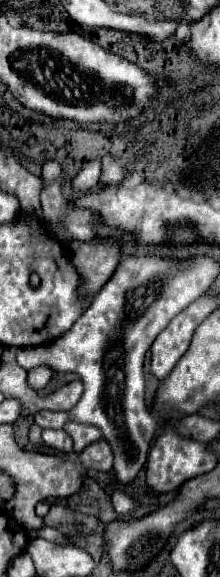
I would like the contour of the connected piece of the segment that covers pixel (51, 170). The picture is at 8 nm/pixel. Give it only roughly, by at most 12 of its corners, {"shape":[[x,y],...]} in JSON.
{"shape":[[49,159],[43,165],[43,183],[61,175],[57,159]]}

